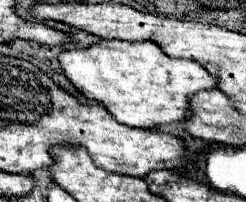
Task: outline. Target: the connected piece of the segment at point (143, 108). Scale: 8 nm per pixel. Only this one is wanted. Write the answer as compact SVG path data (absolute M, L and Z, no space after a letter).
M101 41L97 45L91 45L87 49L67 49L59 55L59 63L63 67L63 73L71 79L71 83L87 97L97 99L107 107L107 111L123 125L139 127L139 129L151 129L165 123L177 123L181 119L187 119L189 115L189 101L195 95L195 91L215 89L217 77L209 75L201 63L193 59L173 59L157 47L153 41L143 43L129 43L129 41Z

